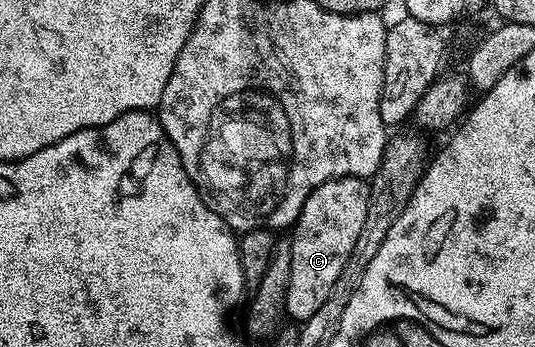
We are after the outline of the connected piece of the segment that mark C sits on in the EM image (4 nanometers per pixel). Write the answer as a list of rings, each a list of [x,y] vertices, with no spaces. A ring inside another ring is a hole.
[[[345,175],[341,179],[330,179],[328,183],[321,184],[307,198],[299,218],[293,224],[295,236],[290,236],[289,239],[291,272],[287,290],[287,315],[292,320],[302,321],[313,317],[313,313],[317,313],[317,309],[321,309],[321,305],[325,305],[325,301],[333,289],[333,281],[337,281],[337,277],[341,277],[341,269],[345,269],[345,261],[349,261],[349,253],[353,253],[353,245],[357,245],[357,237],[365,225],[365,213],[369,213],[370,204],[371,188],[368,180],[354,179],[352,175]]]

